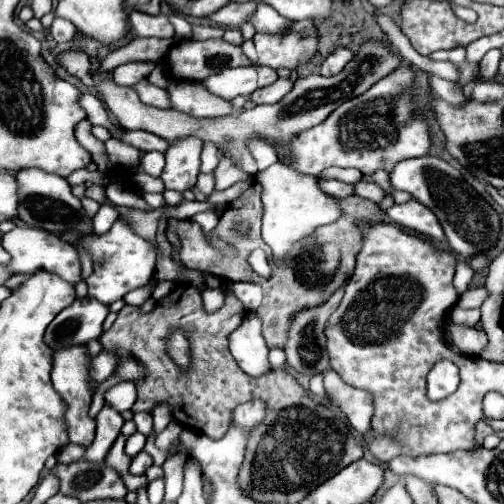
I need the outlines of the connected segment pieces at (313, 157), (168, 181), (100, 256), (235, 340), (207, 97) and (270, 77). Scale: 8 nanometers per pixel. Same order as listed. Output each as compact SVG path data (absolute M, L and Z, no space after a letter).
M406 65L398 67L360 97L342 103L320 125L294 135L290 141L288 167L314 177L332 165L356 167L364 175L372 175L376 169L388 171L388 167L400 159L428 155L432 147L430 125L424 113L418 109L414 87L416 73Z
M180 137L166 151L166 167L160 175L166 189L188 191L196 185L196 177L200 171L200 151L202 141L198 137Z
M118 219L106 235L90 235L82 239L82 243L94 257L94 273L86 279L88 297L98 299L104 305L122 299L134 287L148 283L150 277L154 275L154 265L156 265L154 245L148 239L140 237L134 231L134 227L124 219Z
M254 313L244 315L240 327L230 335L230 351L238 365L252 377L266 375L272 367L268 361L268 343L262 335L262 323Z
M172 81L168 85L170 105L176 111L188 113L192 117L220 117L232 113L230 103L226 99L214 97L212 93L204 91L200 83L192 81Z
M256 65L256 69L258 69L258 85L262 85L262 83L272 83L272 81L276 81L276 79L278 79L276 71L274 71L274 69L270 69L270 67Z

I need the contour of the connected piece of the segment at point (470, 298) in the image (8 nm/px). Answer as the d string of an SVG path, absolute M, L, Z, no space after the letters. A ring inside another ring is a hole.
M476 287L476 289L468 289L460 301L458 301L458 307L462 309L478 309L488 297L488 291L484 287Z

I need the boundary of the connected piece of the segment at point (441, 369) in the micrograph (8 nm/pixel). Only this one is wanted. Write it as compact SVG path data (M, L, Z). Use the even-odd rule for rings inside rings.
M438 361L428 373L428 397L440 401L454 393L458 387L458 367L450 361Z

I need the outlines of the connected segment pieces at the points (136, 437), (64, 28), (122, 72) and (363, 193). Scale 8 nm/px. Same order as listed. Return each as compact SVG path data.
M134 433L134 435L128 437L128 441L126 441L126 453L128 453L130 457L134 457L136 453L142 451L144 443L146 443L146 435L142 435L142 433Z
M54 17L50 33L52 33L52 37L54 37L56 43L66 43L66 41L72 41L78 31L76 31L76 27L70 21L66 21L62 17Z
M126 63L112 72L113 80L120 86L132 87L140 79L148 77L156 63Z
M358 181L358 183L354 185L354 195L362 197L362 199L370 199L370 201L374 201L374 203L380 203L382 197L384 197L384 191L382 191L378 185L374 185L374 183Z

